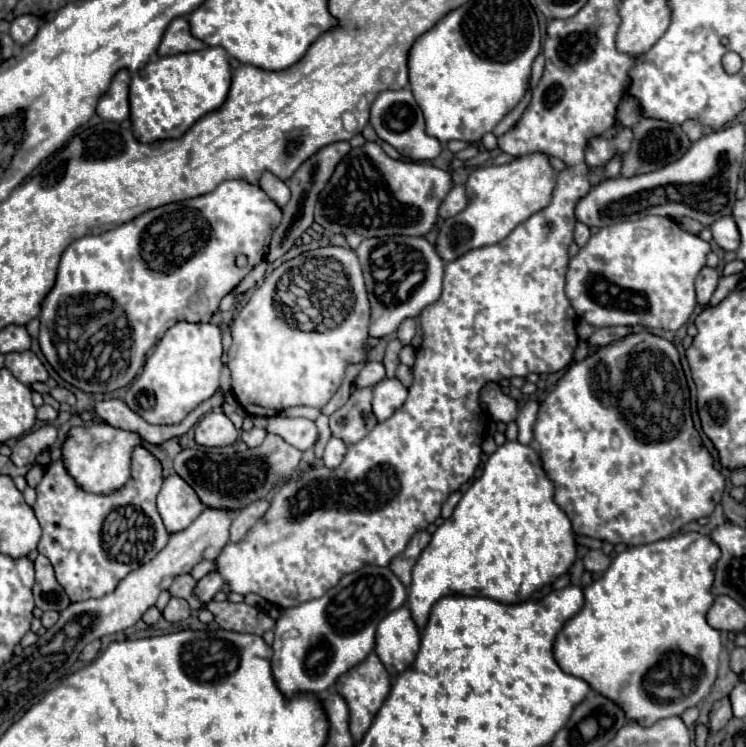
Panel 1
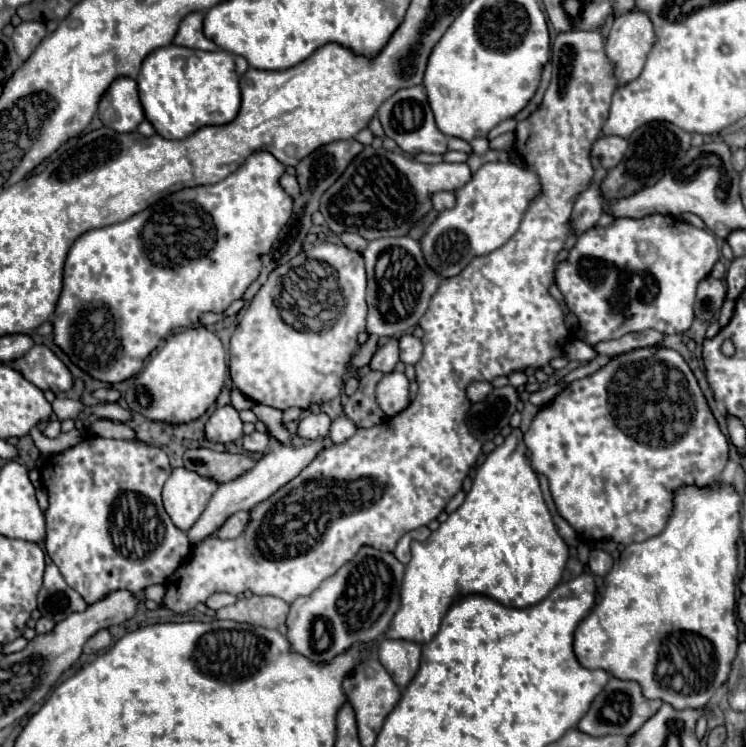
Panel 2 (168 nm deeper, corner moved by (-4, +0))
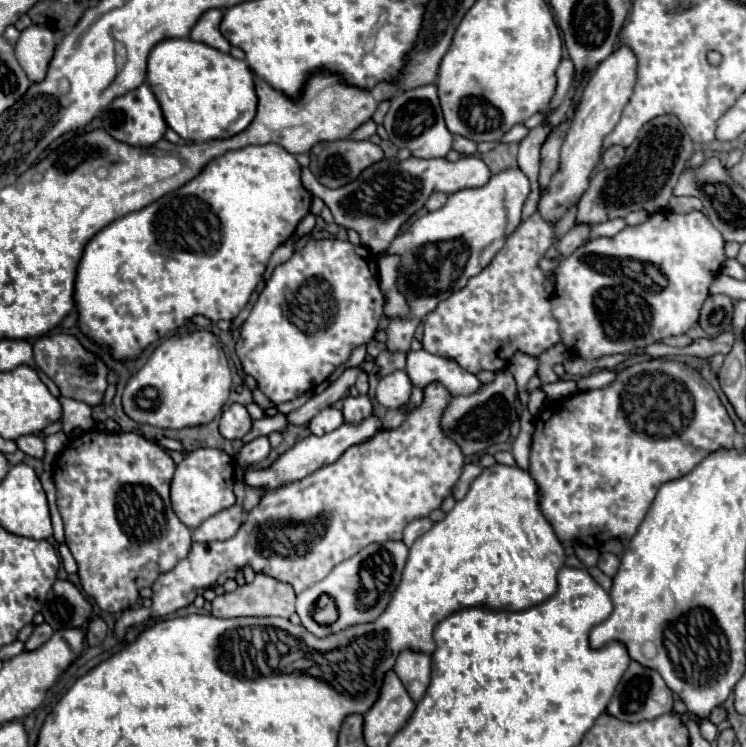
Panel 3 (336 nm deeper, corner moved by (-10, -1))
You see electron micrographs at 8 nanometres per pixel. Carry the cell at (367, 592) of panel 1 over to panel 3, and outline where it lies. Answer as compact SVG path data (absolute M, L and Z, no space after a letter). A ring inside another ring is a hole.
M403 542L369 544L359 554L355 554L353 558L335 566L327 578L323 578L313 588L309 588L297 596L297 614L301 618L303 628L307 628L313 636L327 638L327 636L331 636L343 628L377 620L387 610L387 604L391 602L391 596L395 594L395 588L399 586L403 568L407 564L407 552L409 550ZM321 594L331 596L335 606L337 606L337 612L339 612L339 620L331 626L319 626L313 620L313 608L315 608L317 598Z

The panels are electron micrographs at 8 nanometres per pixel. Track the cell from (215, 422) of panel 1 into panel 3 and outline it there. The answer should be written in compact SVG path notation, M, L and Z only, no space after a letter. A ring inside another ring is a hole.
M231 404L229 408L223 410L219 422L219 432L223 438L227 440L243 438L249 430L251 430L251 418L243 404Z

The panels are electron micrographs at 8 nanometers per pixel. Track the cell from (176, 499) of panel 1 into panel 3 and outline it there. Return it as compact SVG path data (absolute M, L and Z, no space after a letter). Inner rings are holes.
M199 448L195 452L189 452L177 466L175 476L171 480L171 502L177 518L187 528L193 530L199 528L199 524L203 524L203 520L207 520L209 516L229 508L235 502L233 472L235 472L233 458L221 450Z

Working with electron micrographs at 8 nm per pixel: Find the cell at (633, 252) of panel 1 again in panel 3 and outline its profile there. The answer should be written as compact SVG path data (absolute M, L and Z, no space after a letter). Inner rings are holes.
M659 210L639 226L625 226L613 238L589 240L571 256L563 258L555 272L557 284L551 306L559 320L561 340L581 358L599 358L631 352L665 336L685 334L697 322L701 304L709 296L709 286L727 260L723 246L721 232L703 212L675 214L671 210Z

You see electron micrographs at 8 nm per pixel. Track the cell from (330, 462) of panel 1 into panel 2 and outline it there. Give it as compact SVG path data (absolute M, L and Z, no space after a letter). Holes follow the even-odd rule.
M341 413L341 415L333 421L331 431L329 431L329 437L331 437L333 443L343 443L343 441L347 441L355 431L357 431L355 423L353 423L345 413Z

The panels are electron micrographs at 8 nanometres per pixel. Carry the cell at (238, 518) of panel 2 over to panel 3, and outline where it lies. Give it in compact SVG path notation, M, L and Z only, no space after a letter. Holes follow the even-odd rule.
M239 480L235 482L233 488L237 502L231 508L225 508L223 512L217 512L215 516L207 518L199 528L195 528L193 532L193 540L195 542L213 542L213 540L229 540L231 536L235 536L235 532L241 528L243 524L243 496L245 496L245 484Z

